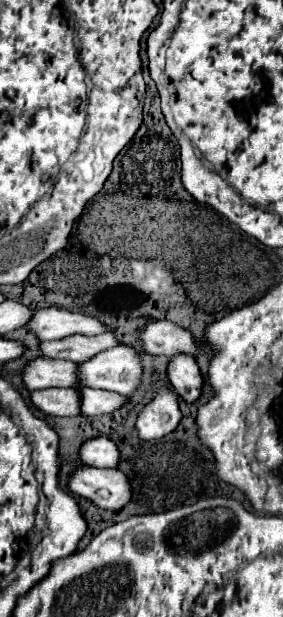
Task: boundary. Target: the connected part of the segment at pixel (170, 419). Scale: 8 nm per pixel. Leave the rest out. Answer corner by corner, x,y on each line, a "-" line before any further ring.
158,390
154,402
144,406
136,420
138,436
142,440
160,440
174,432
182,420
176,394
172,390

